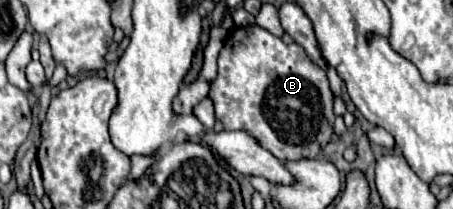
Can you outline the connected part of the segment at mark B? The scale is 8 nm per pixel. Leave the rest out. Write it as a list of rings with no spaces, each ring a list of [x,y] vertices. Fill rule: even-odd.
[[[260,26],[234,28],[218,56],[218,78],[210,86],[210,96],[216,108],[216,118],[222,120],[224,130],[244,130],[262,148],[272,152],[278,160],[318,158],[322,148],[330,142],[334,130],[332,90],[326,72],[310,60],[300,44],[286,44],[278,36]]]

